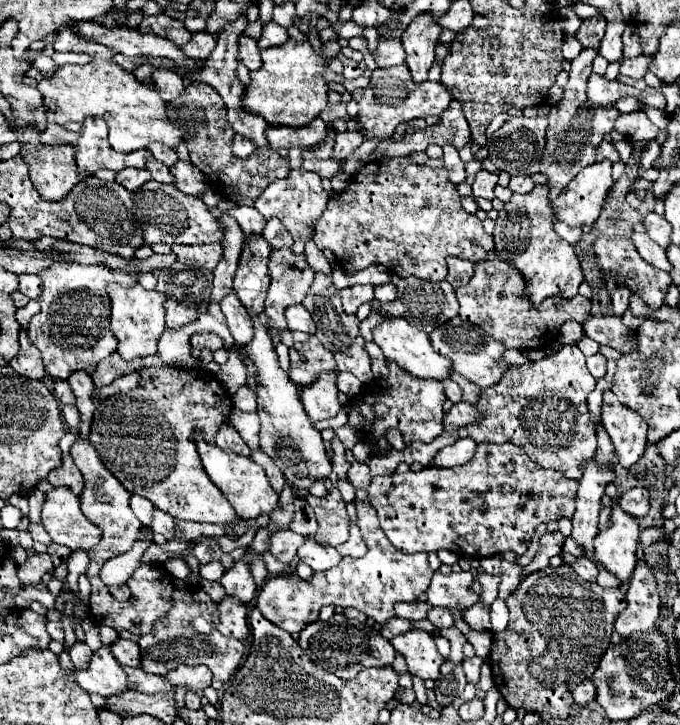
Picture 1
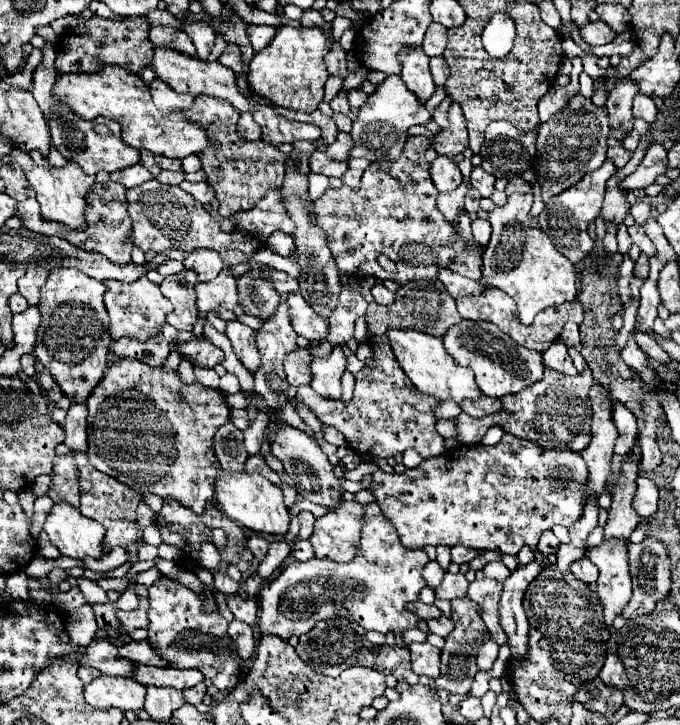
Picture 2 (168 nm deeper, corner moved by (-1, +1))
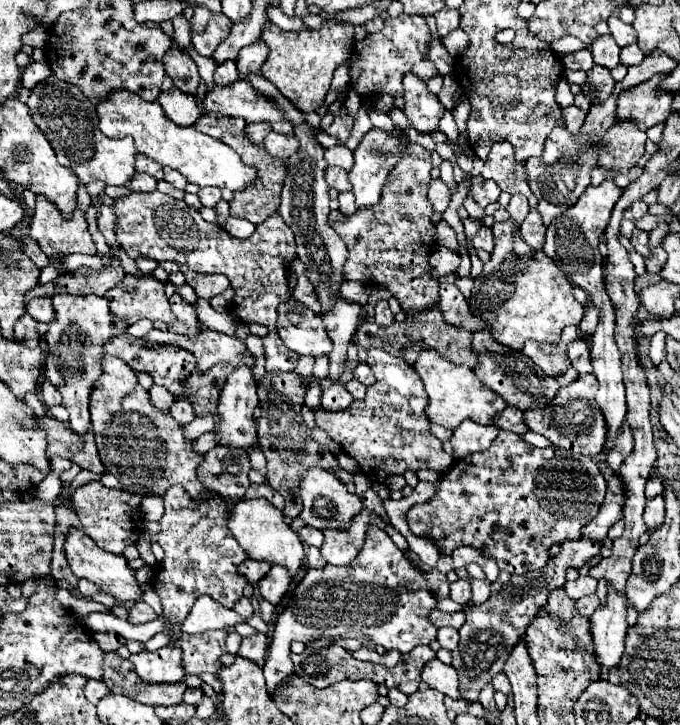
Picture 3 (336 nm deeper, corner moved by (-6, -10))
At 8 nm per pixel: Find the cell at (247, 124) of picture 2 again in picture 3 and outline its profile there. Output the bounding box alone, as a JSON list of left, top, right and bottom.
[246,123,272,143]

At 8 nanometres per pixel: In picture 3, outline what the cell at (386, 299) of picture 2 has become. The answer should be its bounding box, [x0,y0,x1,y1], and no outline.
[374,301,394,325]

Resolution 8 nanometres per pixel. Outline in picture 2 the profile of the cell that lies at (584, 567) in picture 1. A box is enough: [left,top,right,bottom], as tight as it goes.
[571,558,597,584]

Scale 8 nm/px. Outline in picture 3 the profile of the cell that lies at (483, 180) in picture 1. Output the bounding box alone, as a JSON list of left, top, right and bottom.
[470,177,500,207]

